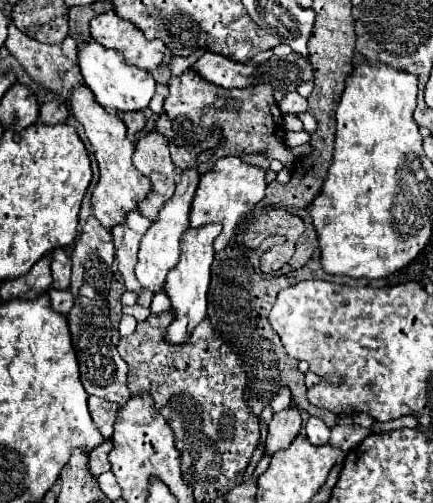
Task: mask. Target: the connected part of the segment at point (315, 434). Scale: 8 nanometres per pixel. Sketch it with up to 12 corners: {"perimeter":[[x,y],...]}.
{"perimeter":[[321,418],[305,424],[307,438],[315,446],[329,444],[331,430]]}

